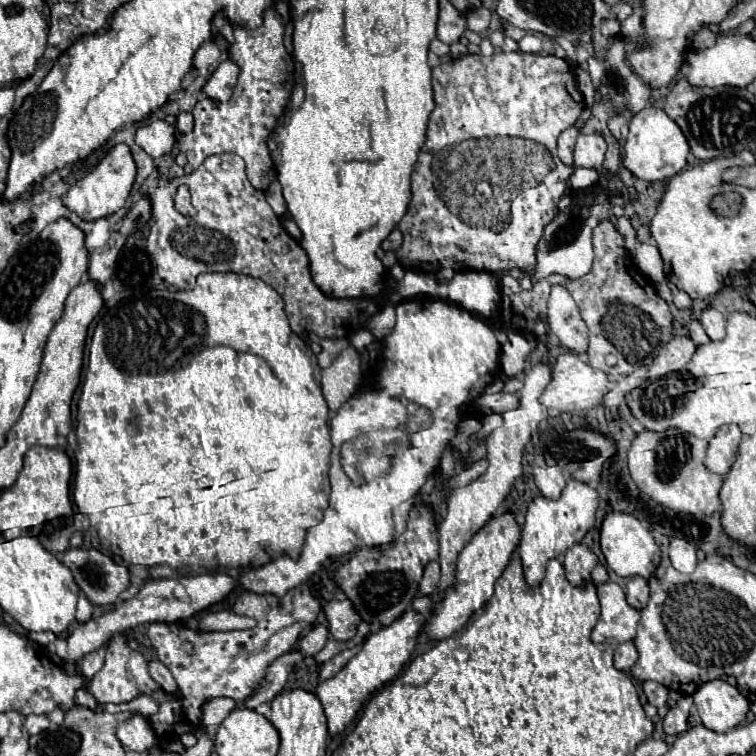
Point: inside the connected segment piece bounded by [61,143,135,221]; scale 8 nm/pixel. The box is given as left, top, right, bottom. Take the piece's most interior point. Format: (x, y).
(102, 190)

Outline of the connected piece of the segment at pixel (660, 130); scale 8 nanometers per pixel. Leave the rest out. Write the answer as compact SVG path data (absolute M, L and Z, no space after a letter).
M647 107L635 113L629 121L629 135L623 145L625 167L635 175L648 182L661 181L677 175L687 165L689 143L679 129L679 125L667 117L663 109Z

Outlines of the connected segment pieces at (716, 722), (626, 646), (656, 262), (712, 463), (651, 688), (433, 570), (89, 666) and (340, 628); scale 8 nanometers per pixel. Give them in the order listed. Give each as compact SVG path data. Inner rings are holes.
M721 679L703 683L693 693L693 701L701 723L717 733L737 727L749 711L749 701L733 685Z
M633 641L621 643L621 645L615 649L615 653L613 653L613 661L615 661L615 667L617 667L619 671L629 671L629 669L635 665L637 659L639 659L639 653L637 653Z
M637 245L637 249L633 251L633 259L637 263L637 267L655 283L661 283L665 279L663 273L663 261L659 255L659 249L655 245Z
M735 425L719 427L715 437L709 441L705 467L715 475L725 477L731 469L731 463L735 461L735 451L737 451L739 443L741 443L739 427L735 427Z
M645 681L643 683L643 691L647 695L647 701L657 709L659 717L665 717L667 715L667 699L669 699L669 691L667 687L659 685L659 683L651 683L651 681Z
M429 561L425 565L425 573L423 573L423 579L421 579L421 585L419 585L421 595L433 595L437 591L437 587L439 587L439 577L441 577L439 563Z
M105 647L85 655L81 661L81 673L91 679L91 675L95 675L95 671L99 671L99 667L103 667L103 655L105 655Z
M331 599L329 603L325 603L323 611L325 611L327 623L329 623L329 633L335 639L339 639L339 641L353 639L361 619L359 619L359 615L355 615L355 609L351 607L351 603L347 603L347 599L345 601Z

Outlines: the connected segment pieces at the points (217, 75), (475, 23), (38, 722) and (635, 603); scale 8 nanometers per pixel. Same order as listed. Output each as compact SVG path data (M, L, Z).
M223 61L213 71L213 75L209 77L209 81L203 85L203 91L207 93L209 99L225 103L225 101L231 99L237 75L239 75L239 67L235 67L235 63L231 63L231 61Z
M481 7L481 9L473 9L469 15L467 15L467 27L475 33L485 33L487 27L489 27L489 21L491 21L491 11Z
M27 715L25 717L25 729L31 735L37 735L39 731L45 731L49 727L49 717L47 715Z
M633 577L627 587L625 587L625 595L627 595L627 603L631 607L635 607L637 611L641 611L647 601L649 601L649 587L647 581L643 577Z

